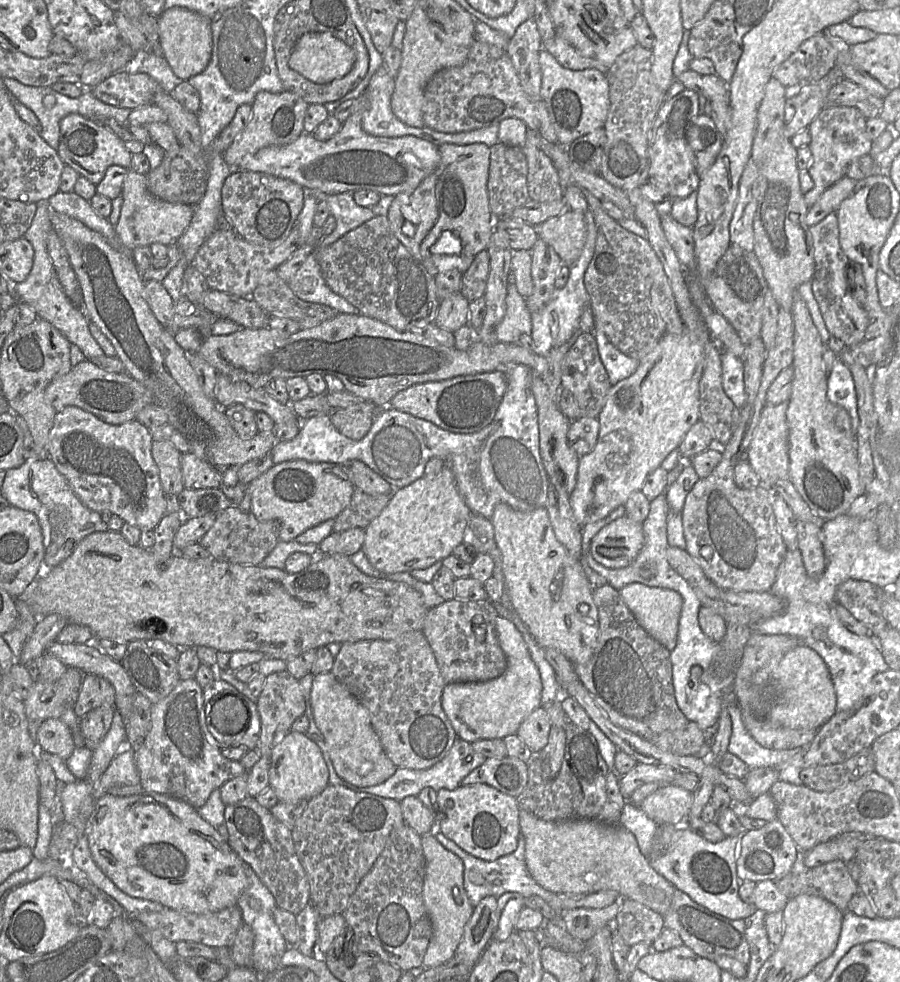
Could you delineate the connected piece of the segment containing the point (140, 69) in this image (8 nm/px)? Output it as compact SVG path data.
M159 42L159 52L138 51L136 53L137 54L132 58L132 60L130 61L130 63L126 67L127 70L130 70L135 73L148 74L150 77L155 79L160 84L162 90L164 90L165 92L168 92L168 93L170 93L181 82L181 79L174 74L169 63L166 61L166 59L161 54L160 42Z

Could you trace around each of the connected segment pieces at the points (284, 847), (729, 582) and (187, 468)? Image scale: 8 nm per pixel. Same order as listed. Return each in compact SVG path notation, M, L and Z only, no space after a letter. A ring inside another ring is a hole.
M255 797L226 805L225 824L229 845L256 873L274 896L277 907L295 916L310 903L310 885L306 872L295 852L292 829L277 820L270 809L261 806Z
M779 308L778 329L774 346L766 351L763 362L761 383L755 400L746 403L740 409L740 420L730 440L722 449L722 460L712 473L693 486L688 493L681 511L685 550L699 564L706 577L719 588L734 592L770 592L776 579L778 567L783 561L788 548L780 534L773 512L773 495L775 493L765 485L752 489L739 488L734 481L734 469L741 460L747 460L746 453L766 405L766 394L771 383L786 368L792 366L794 358L794 324L790 311Z
M191 452L181 455L183 485L186 489L221 488L211 467Z

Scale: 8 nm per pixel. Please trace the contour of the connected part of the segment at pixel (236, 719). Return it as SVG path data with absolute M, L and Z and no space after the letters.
M226 695L215 701L210 717L215 728L224 735L234 735L248 722L248 710L242 700Z

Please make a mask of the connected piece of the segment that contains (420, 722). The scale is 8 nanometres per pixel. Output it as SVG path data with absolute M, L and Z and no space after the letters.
M422 630L393 640L343 642L331 672L368 709L373 729L395 766L429 768L451 749L457 735L441 704L446 682Z

